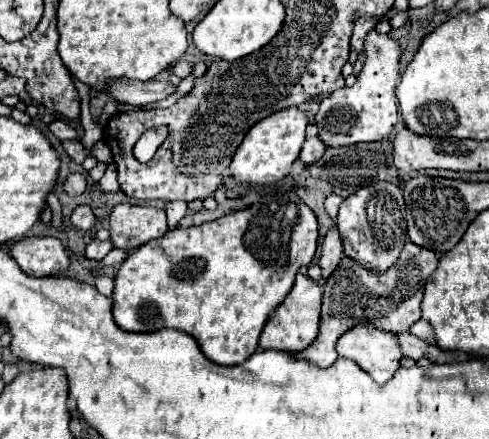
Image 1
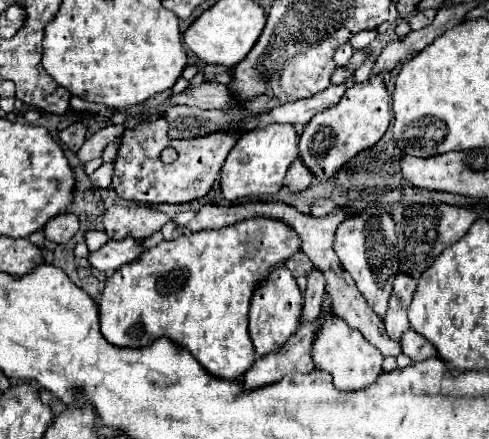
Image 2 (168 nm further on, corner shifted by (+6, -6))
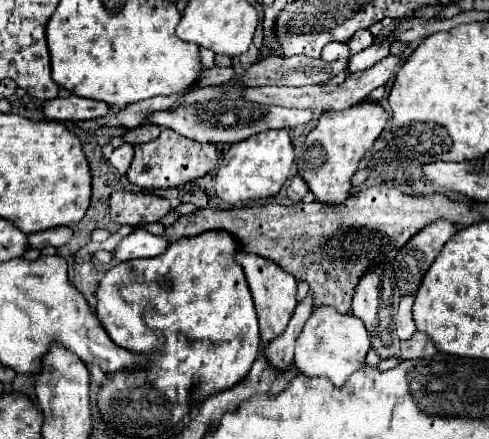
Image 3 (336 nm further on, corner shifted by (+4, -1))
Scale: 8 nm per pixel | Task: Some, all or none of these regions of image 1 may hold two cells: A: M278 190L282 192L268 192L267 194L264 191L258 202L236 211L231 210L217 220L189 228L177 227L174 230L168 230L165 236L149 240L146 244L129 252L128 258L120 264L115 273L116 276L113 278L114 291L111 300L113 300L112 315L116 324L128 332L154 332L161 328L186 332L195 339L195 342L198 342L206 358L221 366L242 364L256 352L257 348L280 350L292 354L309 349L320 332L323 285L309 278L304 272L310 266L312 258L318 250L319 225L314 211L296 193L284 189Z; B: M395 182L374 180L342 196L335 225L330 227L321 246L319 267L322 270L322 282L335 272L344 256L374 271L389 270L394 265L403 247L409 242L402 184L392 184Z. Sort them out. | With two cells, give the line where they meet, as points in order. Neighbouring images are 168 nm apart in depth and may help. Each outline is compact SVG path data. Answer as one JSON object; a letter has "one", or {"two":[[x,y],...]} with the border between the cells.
{"A":{"two":[[303,272],[294,278],[285,297],[267,318],[259,336],[259,347]]},"B":{"two":[[335,224],[341,240],[345,255]]}}

